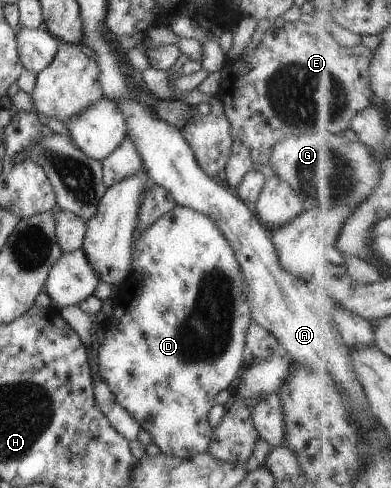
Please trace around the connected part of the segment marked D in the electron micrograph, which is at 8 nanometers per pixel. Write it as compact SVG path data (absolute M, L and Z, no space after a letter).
M175 204L165 215L160 215L157 221L153 221L147 229L139 233L132 245L133 249L130 255L129 274L121 285L115 288L115 293L111 306L111 317L107 319L103 329L103 339L99 341L97 348L97 373L104 381L107 389L113 393L115 402L139 424L139 427L151 437L154 443L163 455L173 457L190 458L192 455L205 452L209 442L211 442L212 429L207 421L209 409L216 404L215 395L231 385L235 377L239 377L243 369L243 363L246 359L245 335L248 326L252 322L249 303L247 303L247 285L241 273L241 268L235 259L235 253L223 233L217 229L217 226L194 209Z

